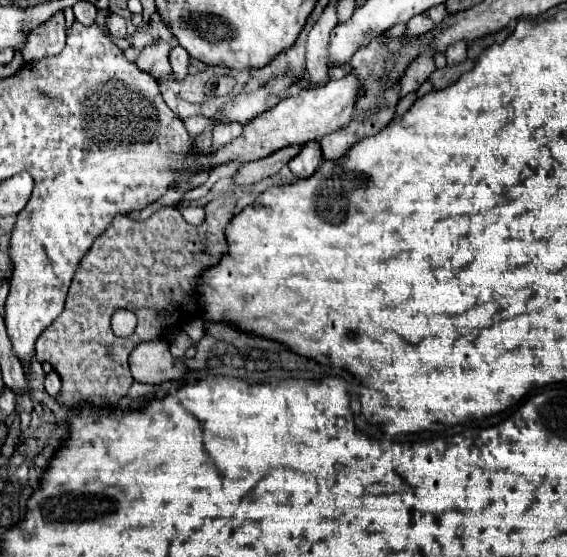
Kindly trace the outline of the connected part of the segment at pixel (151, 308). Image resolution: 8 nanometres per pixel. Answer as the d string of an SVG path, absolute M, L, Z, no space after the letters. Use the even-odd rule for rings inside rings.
M223 196L205 206L207 218L201 226L187 224L179 210L169 206L161 208L153 218L145 222L135 222L129 216L117 216L111 222L111 226L93 242L89 252L81 258L65 300L65 310L55 318L49 330L43 330L43 334L37 340L37 360L41 364L49 362L63 382L57 402L61 402L67 408L77 408L81 402L91 402L95 406L115 406L133 384L127 366L131 350L145 340L159 338L165 330L165 318L169 318L171 324L183 326L185 322L191 322L193 318L201 316L201 308L193 294L193 284L203 268L217 264L219 258L227 252L225 226L233 218L233 212L233 198ZM119 308L131 310L137 316L137 328L127 338L117 338L109 324L113 312Z

